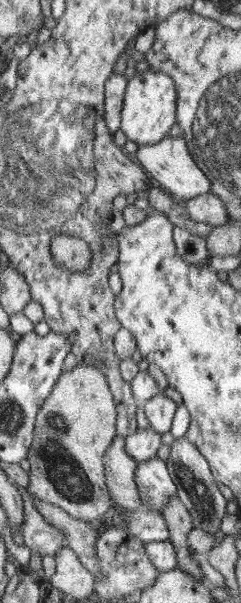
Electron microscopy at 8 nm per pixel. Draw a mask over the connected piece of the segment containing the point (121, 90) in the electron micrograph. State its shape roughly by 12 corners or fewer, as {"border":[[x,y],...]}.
{"border":[[123,72],[111,73],[104,83],[103,108],[112,136],[119,116],[127,80]]}

